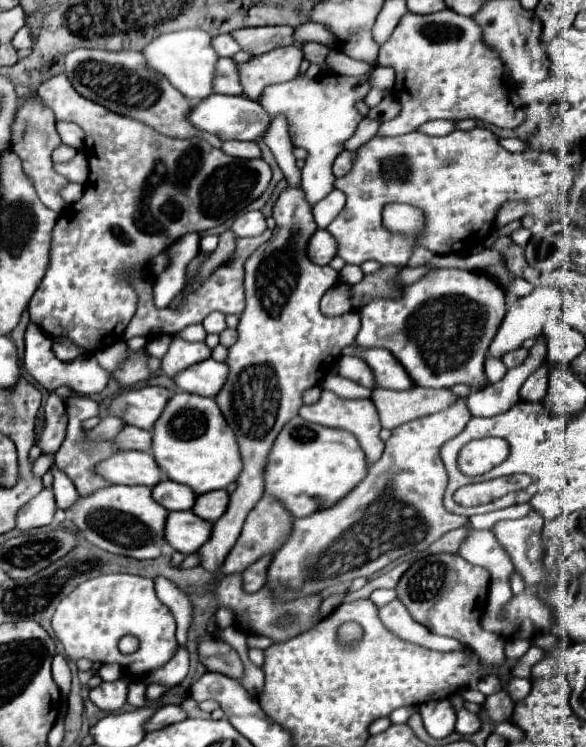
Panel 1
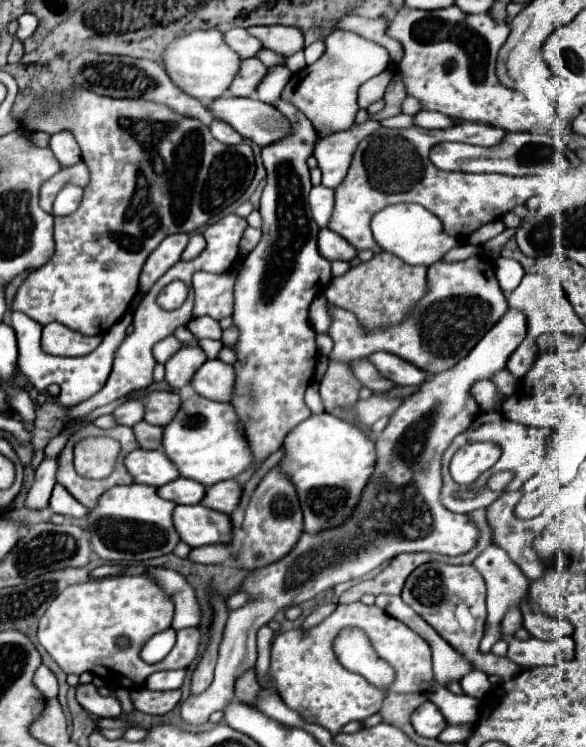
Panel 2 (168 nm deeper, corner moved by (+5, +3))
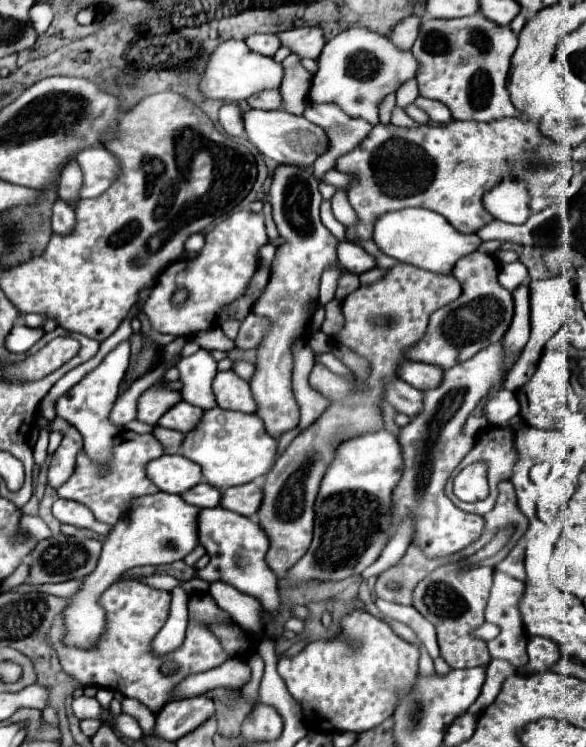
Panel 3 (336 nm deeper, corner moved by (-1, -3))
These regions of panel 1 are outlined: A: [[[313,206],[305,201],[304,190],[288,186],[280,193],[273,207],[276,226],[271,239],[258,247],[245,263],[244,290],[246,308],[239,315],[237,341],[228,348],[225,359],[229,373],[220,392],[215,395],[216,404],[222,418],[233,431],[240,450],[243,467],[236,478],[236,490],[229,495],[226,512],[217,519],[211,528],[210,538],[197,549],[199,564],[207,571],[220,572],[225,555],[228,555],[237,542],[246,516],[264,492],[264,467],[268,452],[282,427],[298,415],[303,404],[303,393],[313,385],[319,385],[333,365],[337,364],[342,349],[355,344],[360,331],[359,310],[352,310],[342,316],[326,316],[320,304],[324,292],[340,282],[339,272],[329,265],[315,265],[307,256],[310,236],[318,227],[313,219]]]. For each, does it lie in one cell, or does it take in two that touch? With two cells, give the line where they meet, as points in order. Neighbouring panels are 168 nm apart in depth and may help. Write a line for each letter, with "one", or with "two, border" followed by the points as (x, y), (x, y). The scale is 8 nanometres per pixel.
A: one

